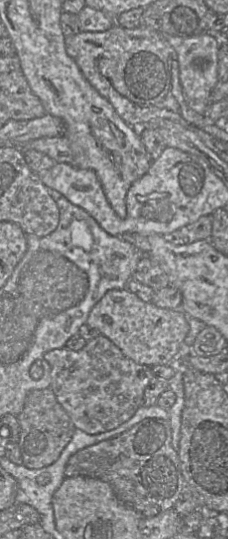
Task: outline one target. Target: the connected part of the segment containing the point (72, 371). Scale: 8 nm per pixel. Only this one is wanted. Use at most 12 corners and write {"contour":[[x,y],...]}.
{"contour":[[101,334],[47,351],[75,428],[112,430],[154,377]]}

